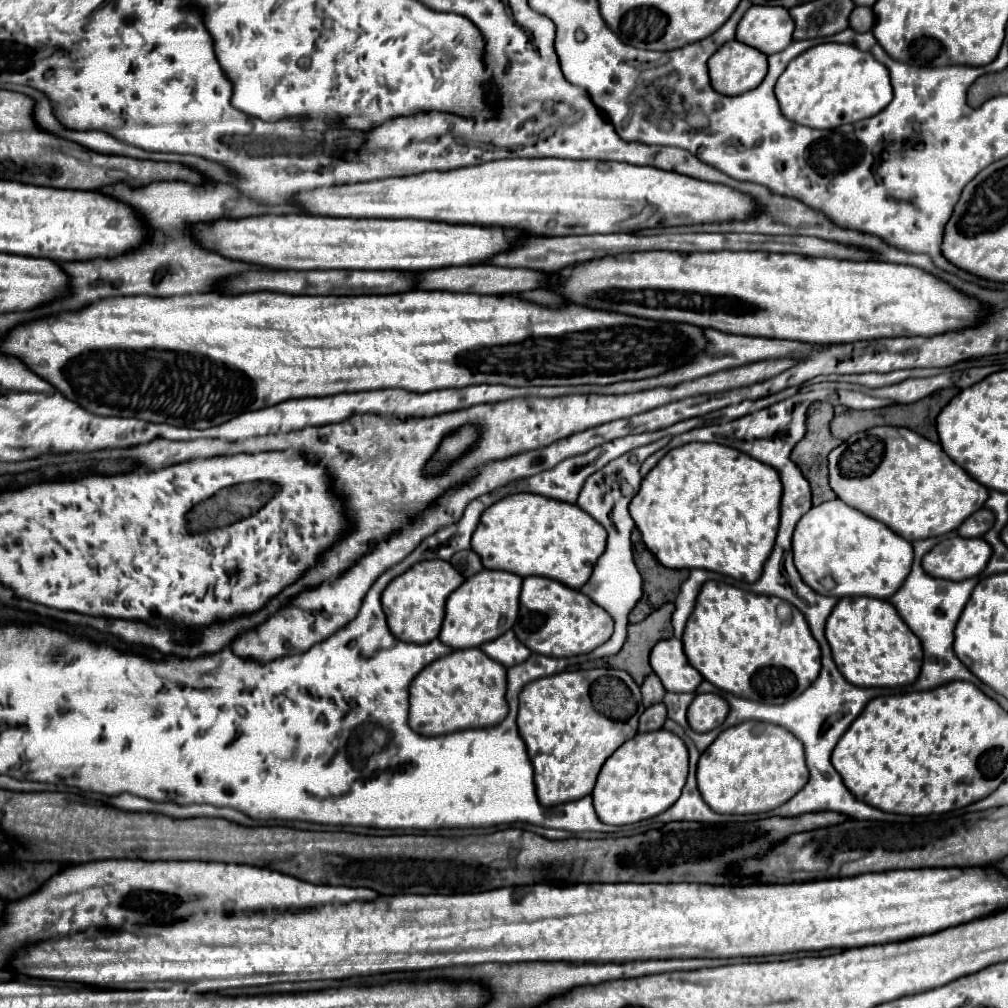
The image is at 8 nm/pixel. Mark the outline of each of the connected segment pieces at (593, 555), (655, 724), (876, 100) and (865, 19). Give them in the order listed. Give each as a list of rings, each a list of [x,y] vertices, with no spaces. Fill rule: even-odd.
[[[513,493],[491,505],[481,515],[481,521],[471,541],[471,549],[481,557],[487,569],[511,571],[521,577],[543,575],[571,589],[581,589],[581,585],[587,583],[597,559],[605,553],[605,547],[607,547],[607,531],[589,513],[585,513],[577,505],[565,501],[551,501],[549,497],[539,497],[535,493]]]
[[[663,703],[647,707],[639,719],[639,733],[661,729],[665,723],[665,717],[667,717],[667,707]]]
[[[821,43],[807,49],[787,65],[787,69],[783,71],[775,85],[775,95],[781,105],[781,113],[787,119],[813,129],[835,129],[843,123],[857,123],[861,119],[877,115],[881,109],[887,107],[887,103],[891,103],[893,87],[887,67],[879,63],[869,51],[861,51],[853,45]]]
[[[855,7],[851,17],[849,17],[849,27],[863,33],[863,31],[871,31],[875,25],[875,13],[871,7]]]

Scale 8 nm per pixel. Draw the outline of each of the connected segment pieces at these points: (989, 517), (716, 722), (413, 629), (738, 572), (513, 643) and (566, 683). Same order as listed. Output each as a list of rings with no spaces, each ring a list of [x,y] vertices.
[[[983,507],[979,509],[979,513],[975,511],[967,521],[963,521],[963,525],[959,525],[957,531],[961,537],[983,537],[993,523],[995,523],[995,515]]]
[[[699,693],[689,705],[687,721],[693,731],[705,733],[719,727],[729,713],[727,701],[717,693]]]
[[[443,559],[415,563],[403,575],[395,577],[381,595],[383,611],[387,615],[391,633],[397,639],[409,643],[429,643],[431,639],[437,639],[445,617],[445,601],[449,593],[455,591],[463,581],[465,577],[459,575],[459,571]]]
[[[687,443],[669,451],[649,471],[639,493],[633,497],[629,511],[641,531],[643,543],[661,565],[669,569],[699,567],[753,583],[761,577],[763,565],[773,551],[779,527],[781,493],[783,485],[773,467],[719,443]]]
[[[513,631],[503,633],[501,637],[497,637],[495,641],[487,641],[481,645],[481,651],[487,653],[493,661],[501,663],[503,667],[513,667],[523,663],[531,651],[515,637]]]
[[[603,669],[563,671],[527,683],[519,695],[517,727],[535,769],[537,797],[545,807],[589,795],[607,757],[637,733],[639,713],[633,713],[641,703],[641,693],[635,697],[621,679],[601,675],[605,675]]]

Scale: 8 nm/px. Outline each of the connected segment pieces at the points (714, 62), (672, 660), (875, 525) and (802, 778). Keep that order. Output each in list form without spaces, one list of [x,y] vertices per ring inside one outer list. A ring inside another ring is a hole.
[[[733,39],[709,59],[713,87],[725,95],[741,95],[755,89],[767,75],[767,55]]]
[[[661,639],[651,651],[651,667],[663,681],[667,691],[693,693],[703,677],[689,665],[683,643],[679,639]]]
[[[841,499],[811,507],[793,533],[795,567],[801,579],[821,595],[891,597],[911,573],[913,547],[881,521],[849,507]]]
[[[745,721],[719,733],[719,737],[701,755],[697,765],[699,791],[703,795],[703,801],[707,801],[707,805],[715,813],[747,815],[747,813],[773,811],[775,807],[789,801],[807,783],[807,777],[809,777],[809,771],[805,767],[805,753],[803,753],[801,741],[797,741],[793,733],[783,729],[781,725],[759,723],[759,721]]]

